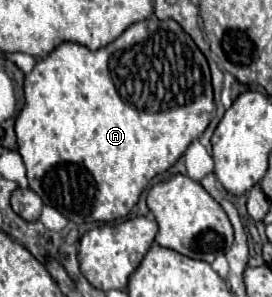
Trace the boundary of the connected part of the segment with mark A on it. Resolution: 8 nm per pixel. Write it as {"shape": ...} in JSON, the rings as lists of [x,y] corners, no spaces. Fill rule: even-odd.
{"shape":[[[174,20],[136,22],[128,30],[124,30],[114,42],[110,42],[108,46],[98,48],[98,50],[90,50],[76,42],[62,42],[54,52],[48,54],[48,58],[38,60],[34,70],[30,74],[26,74],[24,92],[26,92],[26,104],[16,118],[16,136],[18,136],[18,152],[26,164],[28,184],[42,198],[42,202],[46,206],[58,208],[58,212],[62,212],[62,216],[66,216],[70,222],[76,222],[76,224],[110,222],[110,220],[120,220],[120,218],[128,216],[132,206],[138,202],[142,190],[148,186],[148,182],[156,174],[166,172],[168,168],[172,168],[178,162],[178,158],[186,152],[190,142],[202,136],[212,114],[216,112],[208,62],[206,62],[204,54],[198,50],[198,46],[194,44],[194,40]]]}

